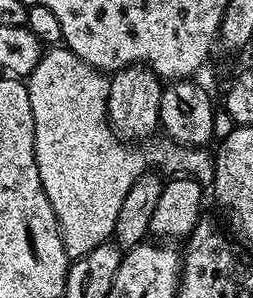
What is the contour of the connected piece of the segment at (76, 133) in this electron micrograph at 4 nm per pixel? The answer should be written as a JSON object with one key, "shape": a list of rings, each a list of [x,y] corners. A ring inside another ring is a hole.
{"shape":[[[50,47],[42,55],[39,66],[31,70],[27,87],[31,114],[35,118],[39,182],[43,182],[47,202],[51,202],[51,210],[55,210],[70,261],[91,254],[95,246],[112,237],[123,198],[127,198],[140,176],[150,170],[190,176],[203,186],[212,185],[215,156],[208,147],[186,146],[168,138],[141,143],[120,140],[107,118],[109,76],[83,62],[71,49]]]}

